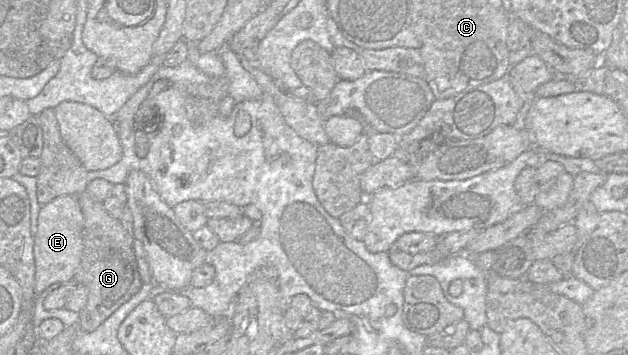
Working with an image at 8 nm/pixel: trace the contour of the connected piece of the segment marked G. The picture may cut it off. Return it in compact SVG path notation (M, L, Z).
M86 190L77 198L84 216L84 250L74 279L88 289L88 300L80 311L79 326L82 331L92 332L131 299L144 283L137 266L133 236L105 209L103 202L93 199Z

